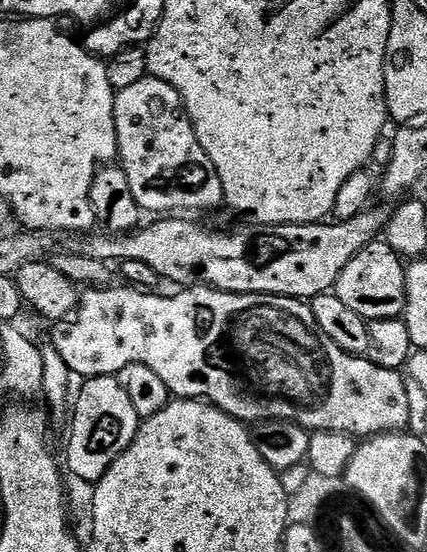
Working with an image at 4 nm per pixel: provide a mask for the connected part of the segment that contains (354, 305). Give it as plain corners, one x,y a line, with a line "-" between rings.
378,239
359,251
359,255
355,255
355,259
343,267
343,275
339,275
335,286
335,295
347,303
355,315
364,317
368,322
400,318
407,303
406,268
406,262
401,256
385,244
384,240

